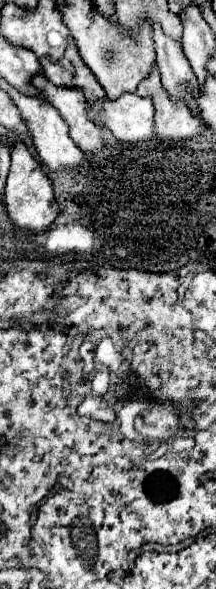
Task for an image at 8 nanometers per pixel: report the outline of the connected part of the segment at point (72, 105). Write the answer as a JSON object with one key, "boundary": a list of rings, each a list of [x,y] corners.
{"boundary":[[[43,74],[33,78],[35,88],[39,88],[45,98],[59,110],[63,120],[71,128],[71,140],[89,154],[99,154],[105,148],[105,140],[110,140],[112,147],[120,146],[120,142],[105,127],[95,126],[87,116],[87,102],[81,90],[77,88],[61,88],[51,84]]]}

